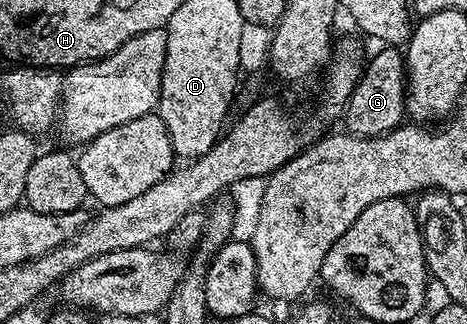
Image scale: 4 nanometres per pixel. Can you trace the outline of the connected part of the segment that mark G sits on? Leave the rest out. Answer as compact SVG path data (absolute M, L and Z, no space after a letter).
M380 47L372 58L367 58L360 74L360 81L354 87L347 105L343 106L347 132L353 137L381 137L391 129L399 129L406 117L406 57L399 48Z

